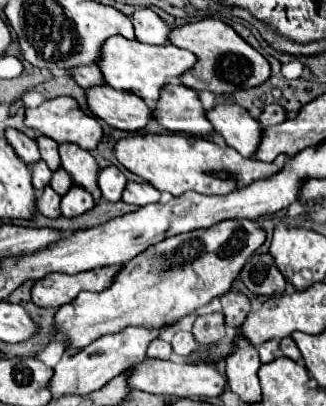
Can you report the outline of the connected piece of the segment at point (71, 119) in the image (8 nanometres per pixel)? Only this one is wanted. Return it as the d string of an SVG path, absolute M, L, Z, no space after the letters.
M55 97L55 99L43 101L39 107L33 107L33 109L27 107L25 109L25 127L35 129L45 137L55 139L57 143L75 143L87 151L93 151L103 135L97 119L91 115L85 115L71 97Z

